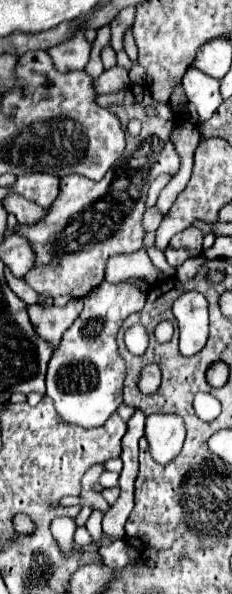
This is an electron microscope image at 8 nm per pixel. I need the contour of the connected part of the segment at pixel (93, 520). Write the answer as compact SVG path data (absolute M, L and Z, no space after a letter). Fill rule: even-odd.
M94 510L89 519L86 522L86 528L92 536L94 536L94 544L90 544L88 546L84 546L81 548L82 552L87 551L98 551L101 543L101 535L102 535L102 519L103 513L100 510Z

